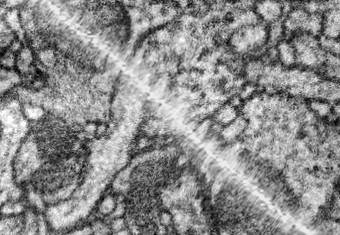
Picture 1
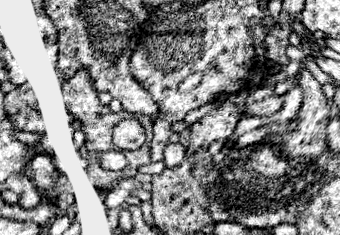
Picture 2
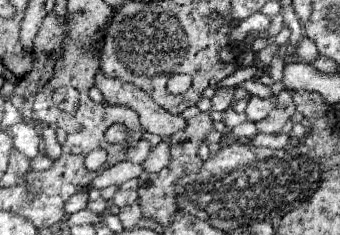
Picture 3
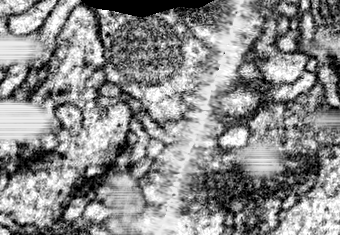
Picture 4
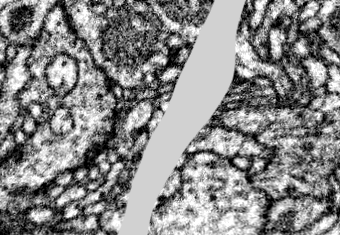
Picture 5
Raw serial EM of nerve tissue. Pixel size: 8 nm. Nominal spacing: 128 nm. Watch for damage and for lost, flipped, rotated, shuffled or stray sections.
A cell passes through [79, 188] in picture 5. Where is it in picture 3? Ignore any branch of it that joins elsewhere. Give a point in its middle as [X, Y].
[79, 201]

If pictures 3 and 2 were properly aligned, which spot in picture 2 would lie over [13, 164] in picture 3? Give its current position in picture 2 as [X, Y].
[6, 164]

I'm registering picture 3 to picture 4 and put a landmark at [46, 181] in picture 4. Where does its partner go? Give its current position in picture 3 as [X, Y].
[47, 176]

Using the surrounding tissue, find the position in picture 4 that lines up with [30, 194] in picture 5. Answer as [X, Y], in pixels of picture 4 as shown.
[47, 199]

